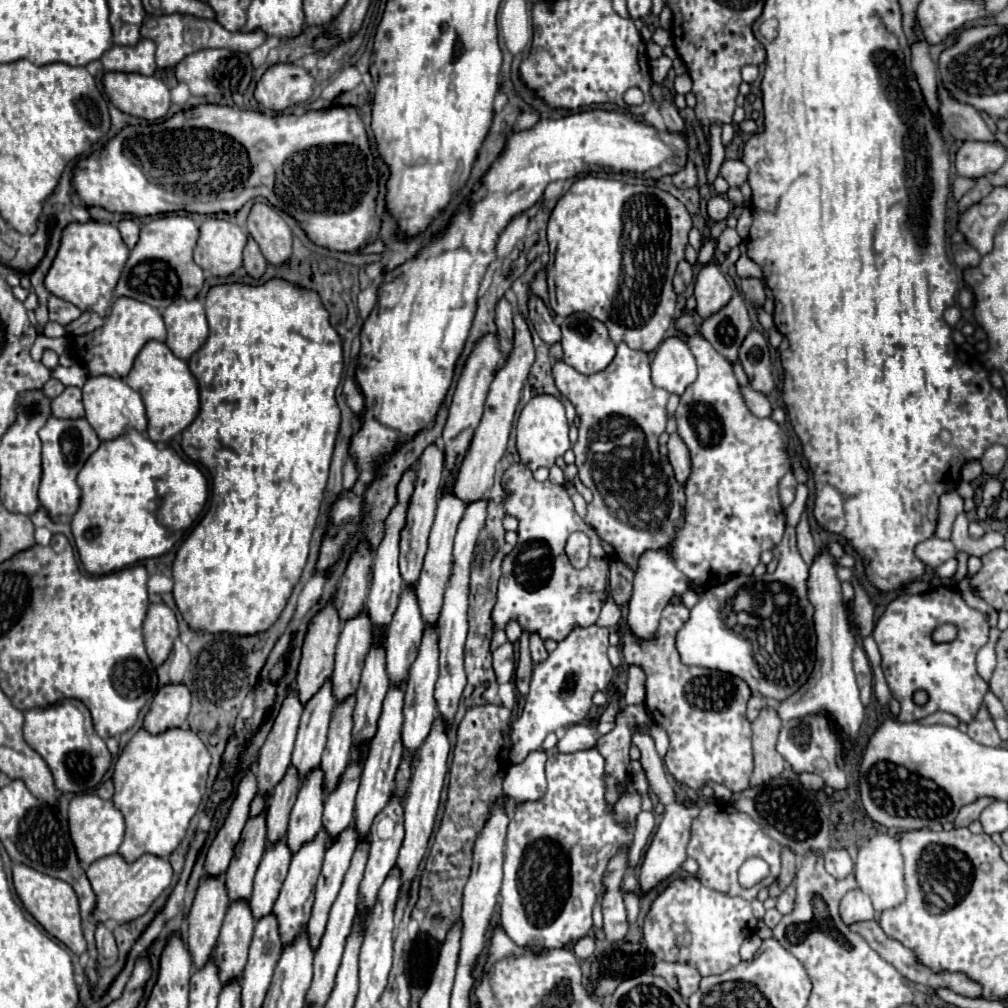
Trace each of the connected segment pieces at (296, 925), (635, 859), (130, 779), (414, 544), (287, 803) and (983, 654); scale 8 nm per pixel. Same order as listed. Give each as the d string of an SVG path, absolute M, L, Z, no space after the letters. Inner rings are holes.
M320 828L320 832L314 836L314 840L304 842L300 846L300 850L296 854L292 854L292 864L290 864L288 876L280 888L278 900L274 902L274 914L280 922L280 938L284 944L290 944L302 932L304 924L308 924L312 904L314 904L314 886L320 876L326 846L328 846L328 832L324 832L324 828Z
M640 812L636 816L636 834L634 834L634 842L632 842L632 850L630 850L630 860L628 860L628 867L636 867L642 858L646 840L650 836L650 832L654 830L654 814L652 812Z
M140 728L132 736L132 740L124 746L114 766L114 774L112 774L112 780L116 786L112 802L126 818L126 836L118 850L118 854L124 856L126 862L134 862L146 852L156 854L160 858L168 858L178 848L206 792L206 778L208 778L210 762L212 758L210 758L206 744L190 728L170 728L160 734L150 734L148 730Z
M430 444L418 460L418 482L416 482L416 490L408 508L408 524L402 530L402 540L400 540L400 572L402 572L406 586L414 586L420 576L442 484L444 484L444 452L436 444Z
M290 764L288 772L280 780L280 784L276 784L276 788L272 790L272 796L268 800L268 814L266 814L268 842L276 842L286 836L288 816L296 802L298 788L300 788L300 774Z
M992 628L992 630L990 630L990 640L988 640L988 644L978 652L978 660L976 660L976 664L978 664L978 674L980 674L984 680L990 680L992 670L994 670L994 666L996 666L994 644L996 644L998 636L1000 636L1000 630L998 630L998 628Z

